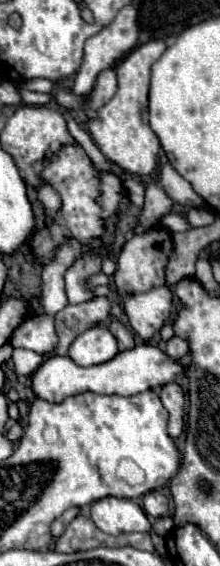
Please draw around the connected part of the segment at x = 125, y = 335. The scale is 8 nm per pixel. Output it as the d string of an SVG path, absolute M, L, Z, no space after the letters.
M113 319L113 321L109 323L109 331L115 335L115 339L117 339L117 343L119 343L119 351L127 351L127 349L135 347L133 333L131 333L121 321Z

